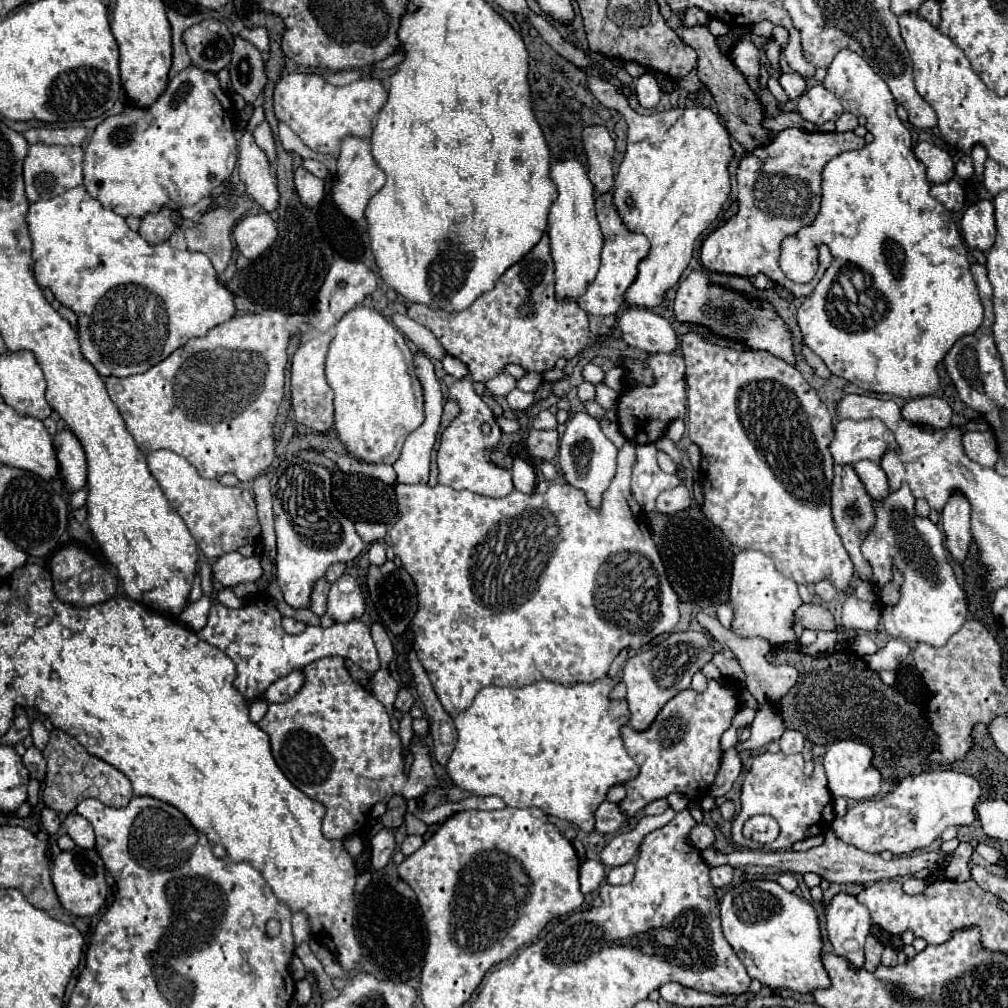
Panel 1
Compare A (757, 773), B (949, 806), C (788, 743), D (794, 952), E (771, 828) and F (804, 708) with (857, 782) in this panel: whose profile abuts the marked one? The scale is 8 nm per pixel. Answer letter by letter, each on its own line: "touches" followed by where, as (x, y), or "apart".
A: touches (826, 779)
B: touches (868, 798)
C: apart
D: apart
E: apart
F: touches (866, 746)

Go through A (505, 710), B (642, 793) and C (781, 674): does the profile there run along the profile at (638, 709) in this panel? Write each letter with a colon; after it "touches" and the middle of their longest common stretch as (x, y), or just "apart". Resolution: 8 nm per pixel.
A: touches (627, 710)
B: touches (657, 712)
C: touches (708, 632)

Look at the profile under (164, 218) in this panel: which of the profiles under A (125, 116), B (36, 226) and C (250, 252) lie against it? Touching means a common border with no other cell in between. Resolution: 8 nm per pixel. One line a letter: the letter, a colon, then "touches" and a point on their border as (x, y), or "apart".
A: touches (160, 210)
B: touches (150, 242)
C: apart

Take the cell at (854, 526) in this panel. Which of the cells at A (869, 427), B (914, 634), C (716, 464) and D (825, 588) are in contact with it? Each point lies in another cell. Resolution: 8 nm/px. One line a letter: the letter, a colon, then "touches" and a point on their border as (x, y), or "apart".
A: touches (843, 463)
B: touches (864, 539)
C: touches (835, 526)
D: apart

